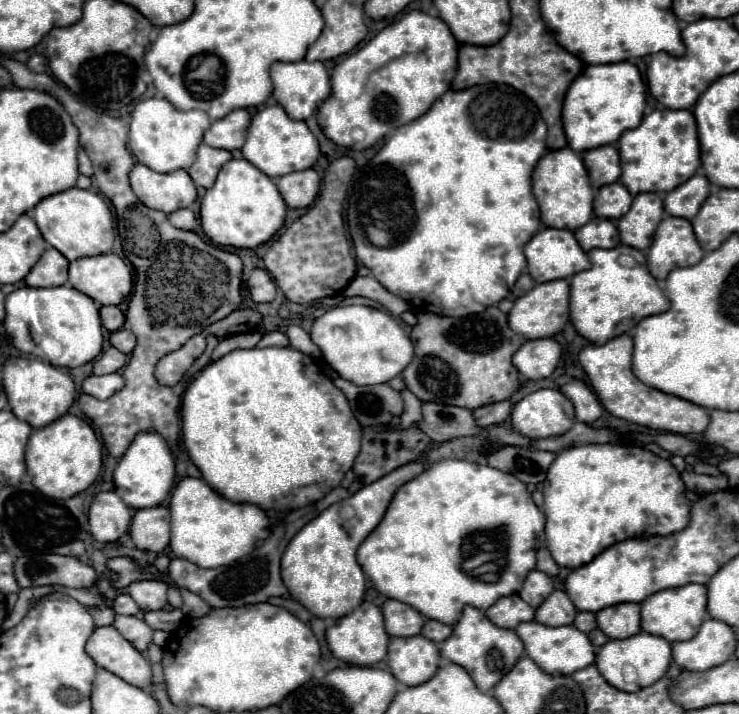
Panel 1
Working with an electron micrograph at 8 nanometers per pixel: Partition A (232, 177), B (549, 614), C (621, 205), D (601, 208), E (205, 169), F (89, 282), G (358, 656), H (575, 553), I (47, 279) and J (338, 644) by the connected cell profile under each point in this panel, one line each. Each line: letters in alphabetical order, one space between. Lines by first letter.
A
B
C D
E
F
G J
H
I

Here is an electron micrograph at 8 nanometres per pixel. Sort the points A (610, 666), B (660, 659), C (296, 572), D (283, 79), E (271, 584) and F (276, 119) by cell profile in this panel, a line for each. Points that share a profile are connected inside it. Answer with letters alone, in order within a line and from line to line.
A B
C
D
E
F

